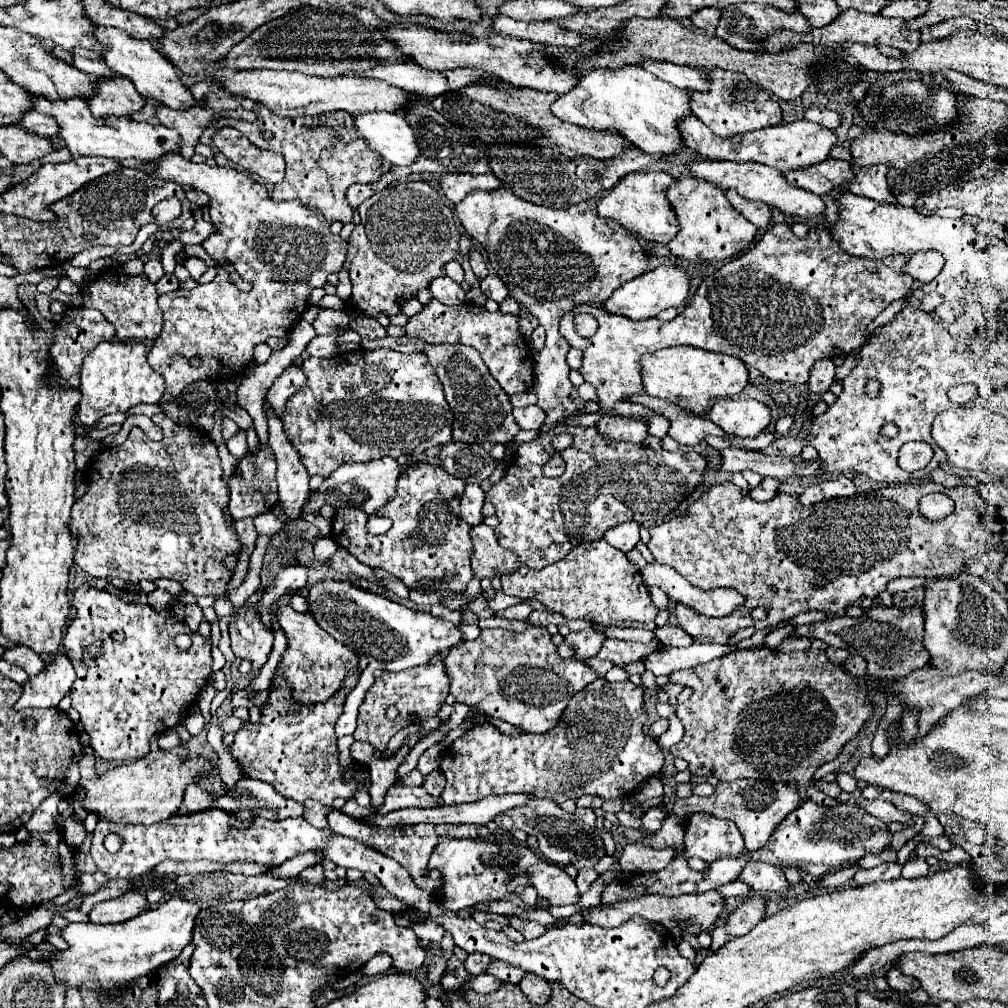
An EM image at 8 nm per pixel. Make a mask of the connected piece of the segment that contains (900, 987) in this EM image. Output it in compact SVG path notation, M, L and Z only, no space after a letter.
M889 969L887 971L887 983L889 983L891 989L905 993L915 991L921 986L919 980L915 979L915 977L903 975L899 969Z

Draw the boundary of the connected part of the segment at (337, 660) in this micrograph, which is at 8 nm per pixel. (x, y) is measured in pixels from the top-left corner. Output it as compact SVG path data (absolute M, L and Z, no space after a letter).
M281 605L275 613L277 623L287 635L287 651L283 661L279 663L275 675L285 677L285 681L293 687L293 699L299 703L323 703L333 697L341 689L341 681L349 669L357 669L355 653L333 639L325 629L317 625L311 613L297 613L289 605Z

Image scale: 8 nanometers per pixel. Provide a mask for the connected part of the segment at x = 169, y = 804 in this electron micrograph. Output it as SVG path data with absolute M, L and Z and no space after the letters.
M155 737L151 738L149 755L145 755L143 759L117 765L103 775L95 773L95 763L94 752L87 747L81 757L81 787L85 789L83 807L87 811L95 811L101 819L109 819L115 823L151 825L169 819L171 815L177 813L185 789L189 785L199 783L201 779L207 779L213 773L211 759L207 757L179 759L179 755L163 751Z

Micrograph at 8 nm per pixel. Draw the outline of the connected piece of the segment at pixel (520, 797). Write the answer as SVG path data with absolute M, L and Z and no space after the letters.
M509 793L501 797L485 797L481 801L465 803L465 805L441 805L433 809L397 809L387 815L377 815L369 817L373 825L397 825L397 821L403 821L405 825L417 825L417 823L477 823L477 825L487 825L499 813L505 813L513 807L525 805L527 801L537 799L535 795L527 793Z

